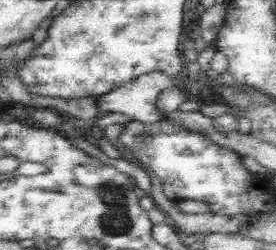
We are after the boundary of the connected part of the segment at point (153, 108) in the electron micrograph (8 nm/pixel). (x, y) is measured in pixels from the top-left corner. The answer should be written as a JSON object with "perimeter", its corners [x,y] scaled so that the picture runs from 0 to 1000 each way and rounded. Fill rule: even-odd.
{"perimeter":[[[536,284],[500,316],[438,340],[428,356],[348,392],[370,456],[442,452],[464,476],[507,484],[529,504],[580,488],[591,444],[569,436],[572,372],[630,344],[630,312],[591,284]]]}

